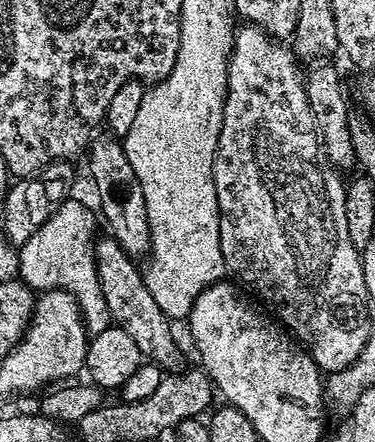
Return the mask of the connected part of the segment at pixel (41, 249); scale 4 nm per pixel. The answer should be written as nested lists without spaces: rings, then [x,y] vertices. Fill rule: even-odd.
[[[65,200],[61,202],[60,207],[53,210],[52,215],[48,217],[46,224],[42,224],[42,228],[38,228],[38,232],[34,232],[34,236],[30,236],[30,240],[26,240],[26,244],[19,247],[19,277],[24,285],[33,292],[65,290],[80,305],[80,314],[84,318],[85,327],[89,335],[93,336],[110,325],[106,300],[102,300],[102,292],[98,284],[98,272],[96,271],[96,241],[98,238],[96,222],[98,226],[98,218],[93,211],[92,215],[82,203],[72,201]]]

